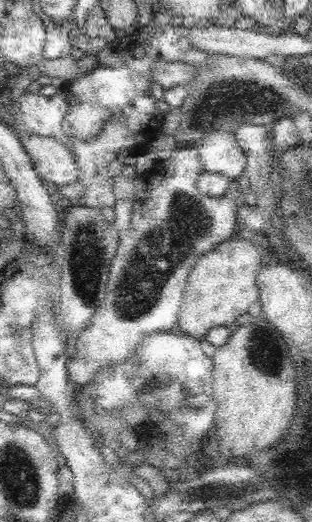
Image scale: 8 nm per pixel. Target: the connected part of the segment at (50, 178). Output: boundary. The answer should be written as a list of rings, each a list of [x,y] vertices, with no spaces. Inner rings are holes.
[[[26,129],[19,130],[19,139],[42,181],[51,182],[57,187],[78,181],[80,171],[76,167],[76,161],[72,157],[72,152],[68,151],[62,142]]]

